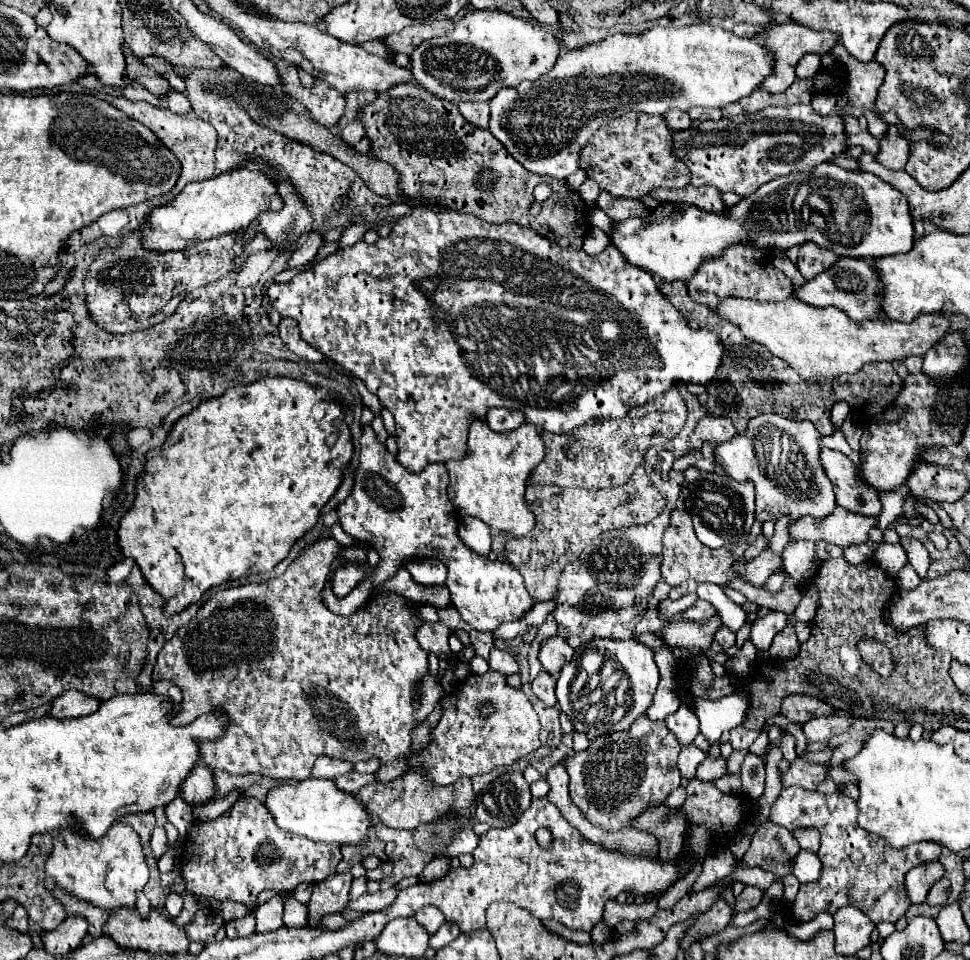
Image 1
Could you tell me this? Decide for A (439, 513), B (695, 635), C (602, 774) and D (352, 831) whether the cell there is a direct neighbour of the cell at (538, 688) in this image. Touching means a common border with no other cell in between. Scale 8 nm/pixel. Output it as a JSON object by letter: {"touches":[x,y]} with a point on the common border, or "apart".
{"A":"apart","B":"apart","C":"apart","D":"apart"}

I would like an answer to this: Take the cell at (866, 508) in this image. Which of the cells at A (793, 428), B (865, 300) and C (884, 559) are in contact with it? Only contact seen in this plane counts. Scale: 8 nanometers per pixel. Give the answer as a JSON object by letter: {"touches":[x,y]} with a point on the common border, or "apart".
{"A":{"touches":[826,477]},"B":"apart","C":"apart"}

